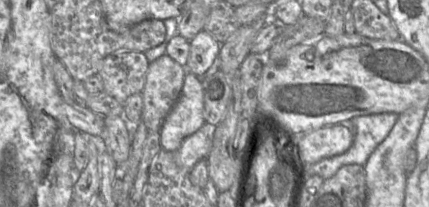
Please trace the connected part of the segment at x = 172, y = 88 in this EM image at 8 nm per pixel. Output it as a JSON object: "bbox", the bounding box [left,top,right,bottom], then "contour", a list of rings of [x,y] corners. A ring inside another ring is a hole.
{"bbox":[141,54,189,132],"contour":[[[167,54],[149,63],[146,83],[142,91],[143,111],[141,120],[148,131],[159,132],[166,116],[177,102],[184,83],[186,73],[189,72]]]}

